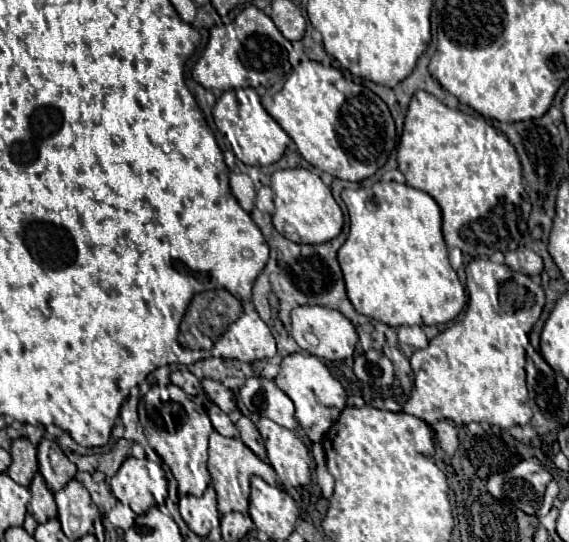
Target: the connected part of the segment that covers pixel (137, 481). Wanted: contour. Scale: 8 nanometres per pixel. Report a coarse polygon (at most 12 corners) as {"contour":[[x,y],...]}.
{"contour":[[127,458],[111,478],[113,496],[135,514],[155,506],[147,460]]}

